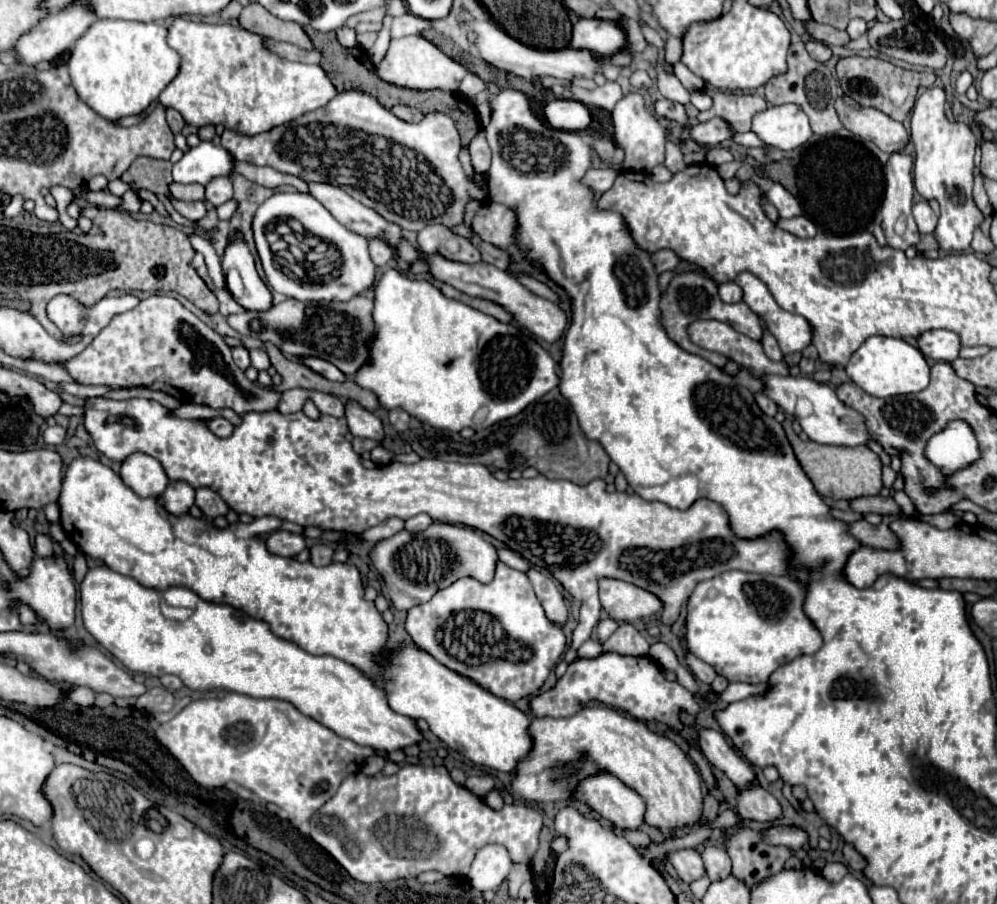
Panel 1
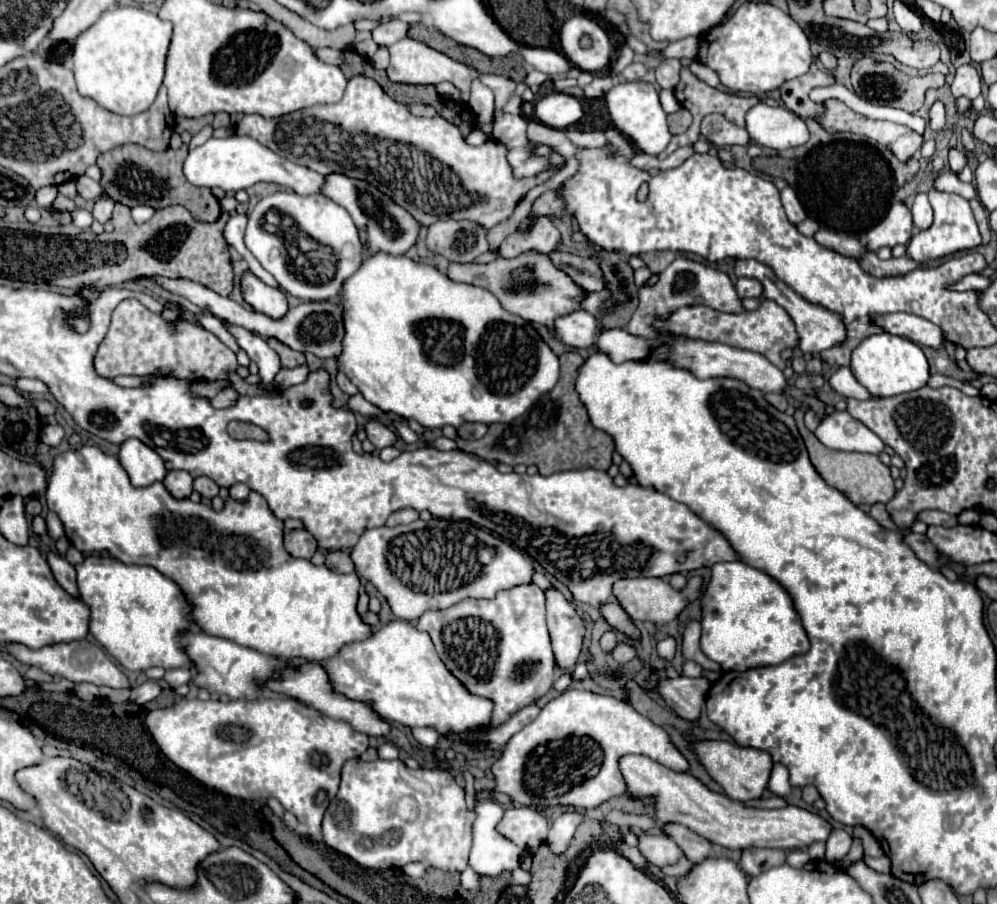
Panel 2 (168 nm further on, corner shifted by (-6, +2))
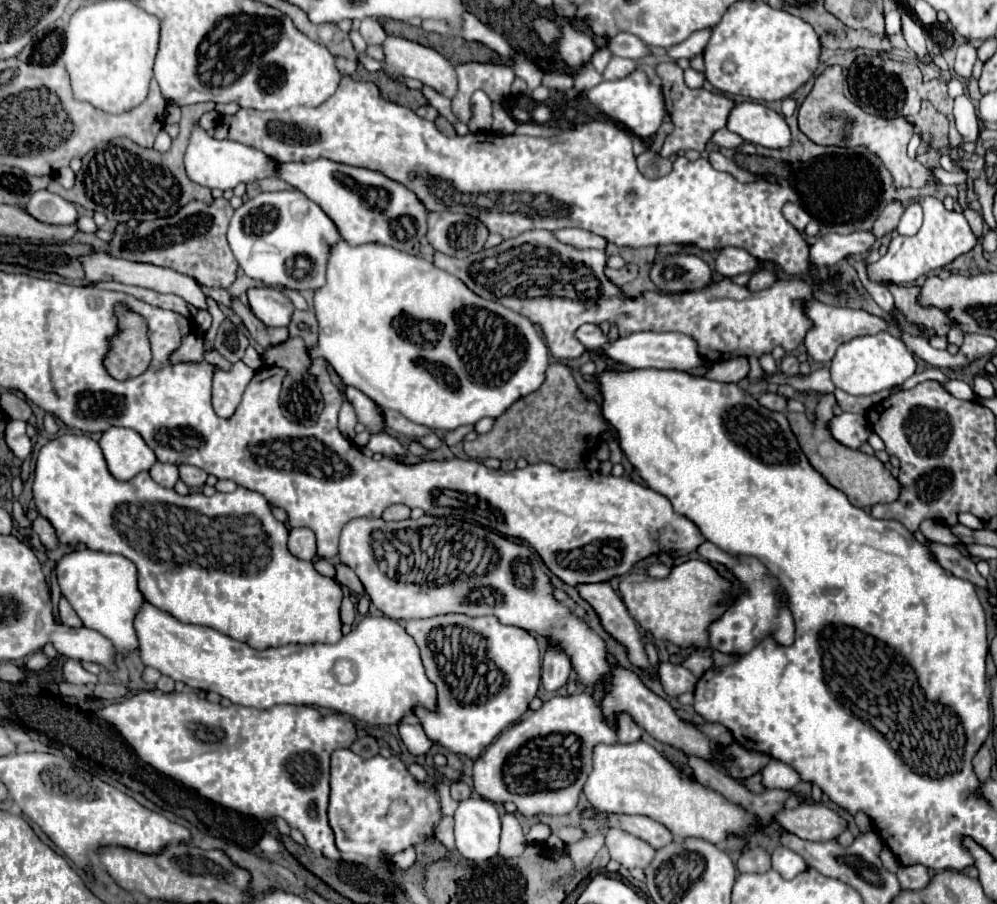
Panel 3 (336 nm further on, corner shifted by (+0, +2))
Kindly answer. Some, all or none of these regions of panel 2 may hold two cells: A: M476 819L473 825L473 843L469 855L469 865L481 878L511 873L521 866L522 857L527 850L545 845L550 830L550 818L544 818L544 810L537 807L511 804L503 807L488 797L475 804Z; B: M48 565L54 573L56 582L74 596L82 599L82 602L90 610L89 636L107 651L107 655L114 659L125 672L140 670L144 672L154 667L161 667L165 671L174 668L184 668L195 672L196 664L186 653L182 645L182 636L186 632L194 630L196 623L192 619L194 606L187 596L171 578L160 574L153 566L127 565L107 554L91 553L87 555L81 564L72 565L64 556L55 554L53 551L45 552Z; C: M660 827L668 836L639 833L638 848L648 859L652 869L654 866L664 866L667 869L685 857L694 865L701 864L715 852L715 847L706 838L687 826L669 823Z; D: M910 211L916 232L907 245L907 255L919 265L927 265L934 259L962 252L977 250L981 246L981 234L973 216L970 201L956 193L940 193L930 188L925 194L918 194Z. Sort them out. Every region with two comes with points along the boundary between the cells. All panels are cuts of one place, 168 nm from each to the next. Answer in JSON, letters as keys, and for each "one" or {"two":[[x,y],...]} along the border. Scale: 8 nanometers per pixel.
{"A":{"two":[[506,807],[497,821],[495,829],[510,839],[523,852]]},"B":{"two":[[75,567],[76,582],[79,597]]},"C":{"two":[[668,835],[683,851],[685,856]]},"D":{"two":[[928,192],[928,201],[933,212],[933,222],[926,229],[916,230]]}}

